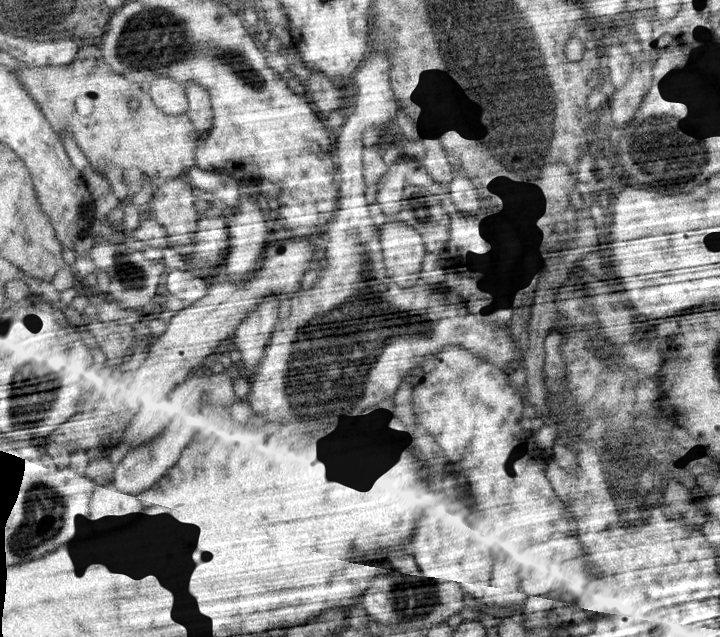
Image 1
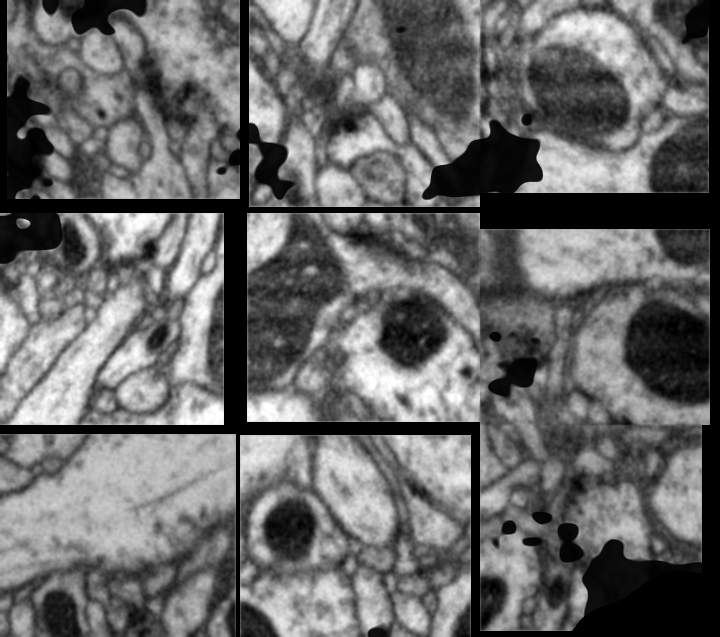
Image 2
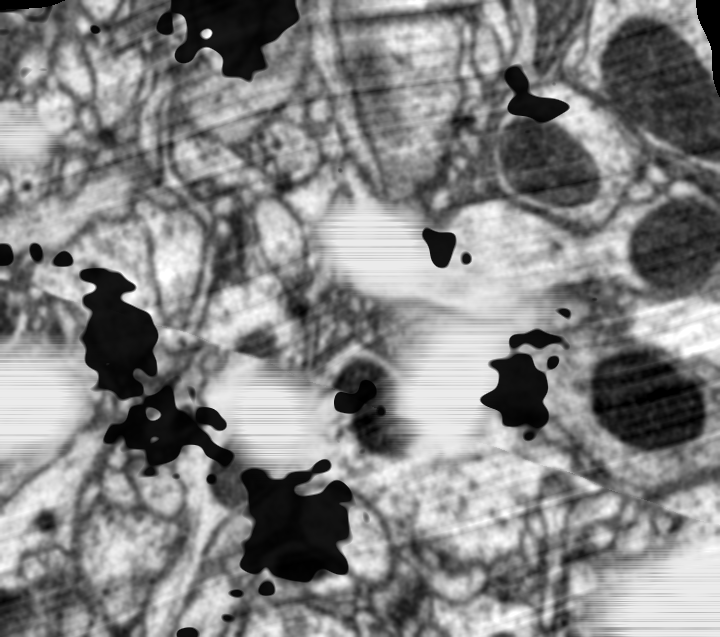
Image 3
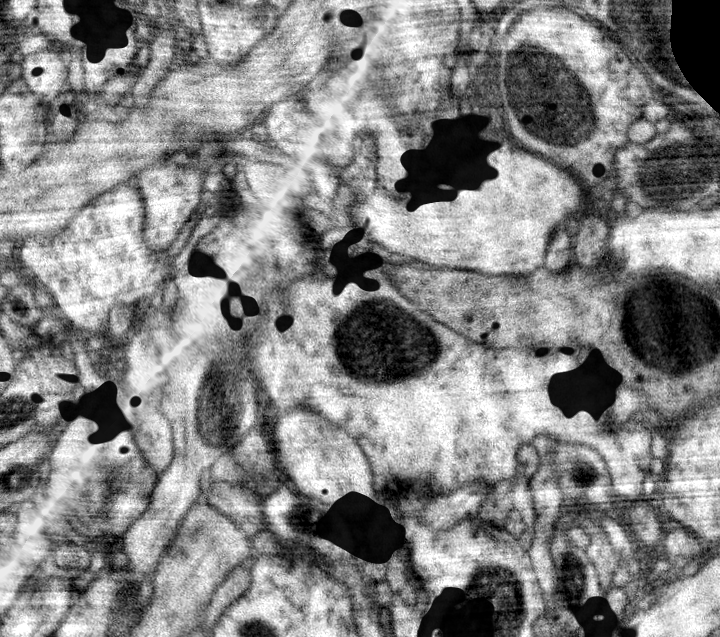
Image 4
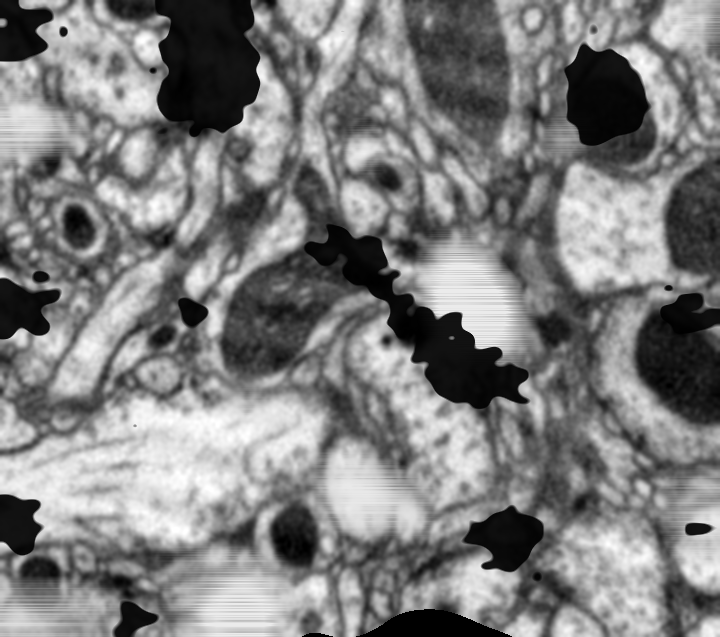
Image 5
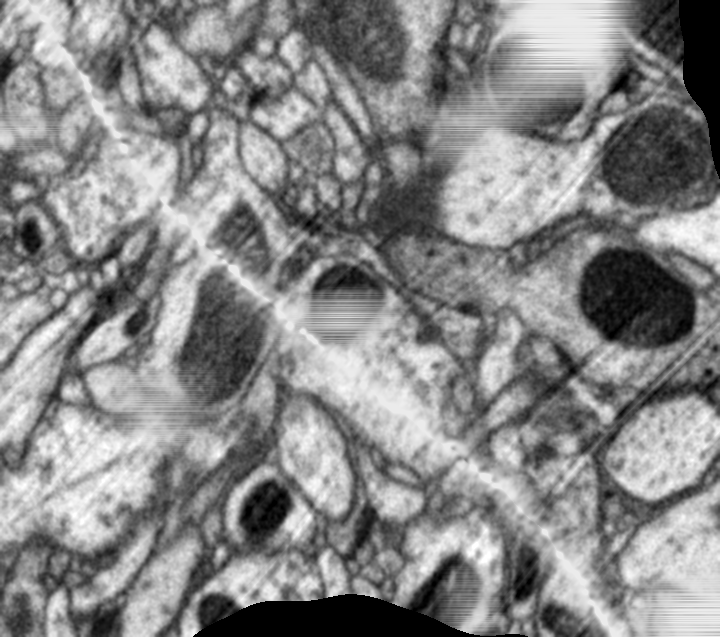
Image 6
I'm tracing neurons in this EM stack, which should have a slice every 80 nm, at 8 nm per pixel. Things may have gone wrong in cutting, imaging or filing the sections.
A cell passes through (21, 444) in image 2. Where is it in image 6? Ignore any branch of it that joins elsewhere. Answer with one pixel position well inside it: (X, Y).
(4, 413)

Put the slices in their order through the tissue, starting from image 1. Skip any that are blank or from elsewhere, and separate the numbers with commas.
1, 5, 2, 6, 3, 4

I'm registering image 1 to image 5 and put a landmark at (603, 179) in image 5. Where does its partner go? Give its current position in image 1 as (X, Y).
(653, 202)

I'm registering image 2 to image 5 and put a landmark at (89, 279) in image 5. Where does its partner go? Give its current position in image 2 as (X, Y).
(85, 294)

